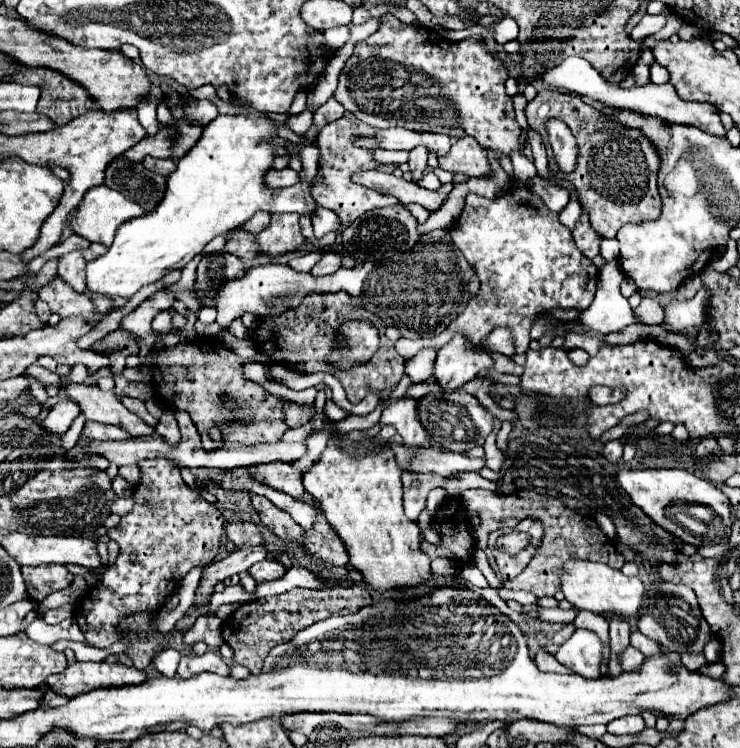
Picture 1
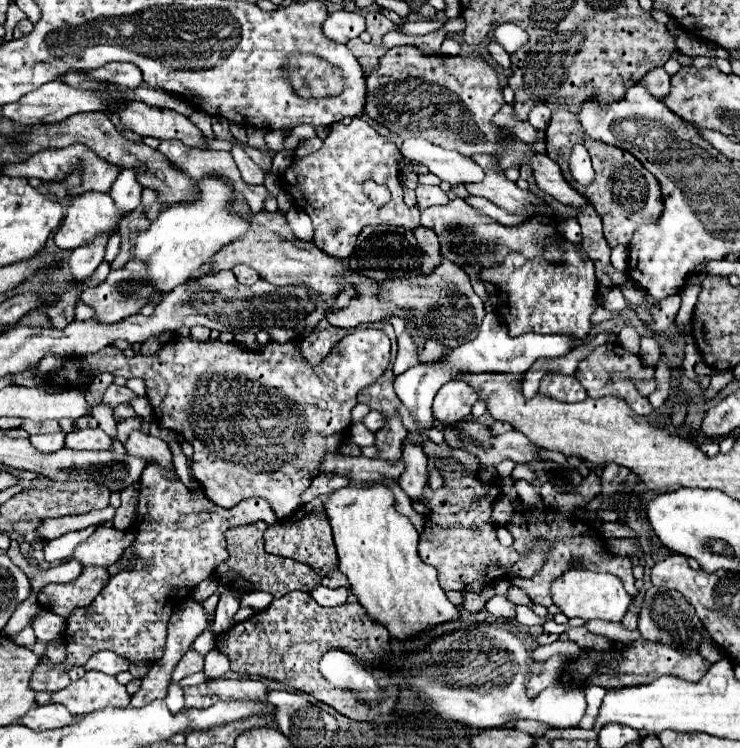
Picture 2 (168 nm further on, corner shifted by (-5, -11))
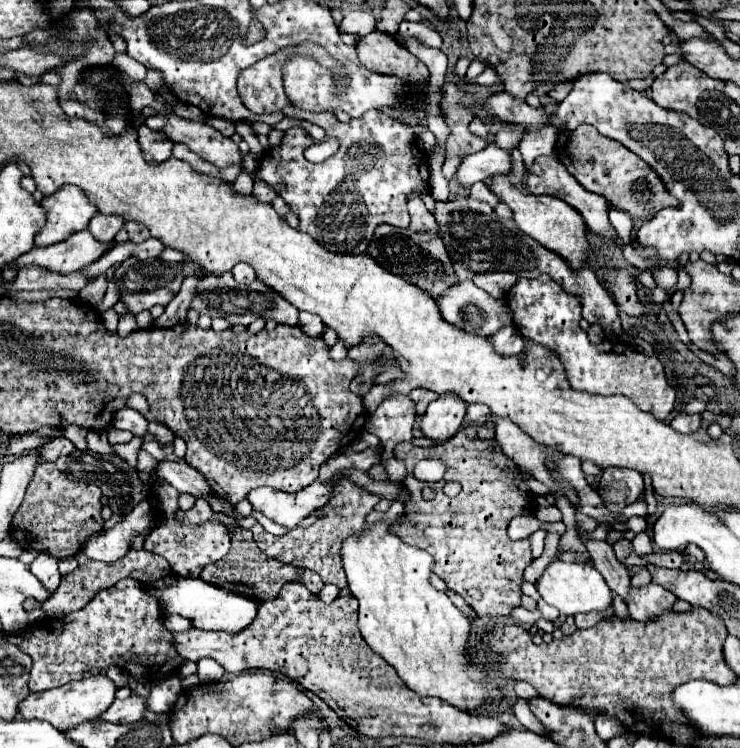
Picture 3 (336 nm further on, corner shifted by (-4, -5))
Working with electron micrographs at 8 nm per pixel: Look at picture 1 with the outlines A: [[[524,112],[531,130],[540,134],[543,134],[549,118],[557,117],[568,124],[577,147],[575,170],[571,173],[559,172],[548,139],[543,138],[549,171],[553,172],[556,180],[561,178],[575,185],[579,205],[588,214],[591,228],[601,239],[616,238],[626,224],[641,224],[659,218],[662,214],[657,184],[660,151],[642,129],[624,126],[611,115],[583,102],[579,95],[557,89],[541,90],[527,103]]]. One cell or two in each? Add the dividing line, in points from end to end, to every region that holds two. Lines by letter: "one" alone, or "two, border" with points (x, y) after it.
A: one

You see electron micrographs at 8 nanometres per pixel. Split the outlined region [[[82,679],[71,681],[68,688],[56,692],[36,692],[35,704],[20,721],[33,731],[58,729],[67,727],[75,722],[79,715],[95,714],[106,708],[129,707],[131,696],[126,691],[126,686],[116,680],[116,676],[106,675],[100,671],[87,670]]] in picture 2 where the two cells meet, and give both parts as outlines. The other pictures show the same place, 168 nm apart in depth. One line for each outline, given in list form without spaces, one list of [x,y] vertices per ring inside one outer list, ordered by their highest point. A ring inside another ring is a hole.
[[[87,670],[85,674],[60,691],[36,692],[35,704],[60,704],[75,717],[95,714],[106,708],[129,707],[131,696],[126,686],[118,683],[116,676],[95,670]]]
[[[34,704],[20,723],[29,729],[33,729],[33,731],[43,731],[67,727],[75,720],[76,717],[60,704],[43,706]]]

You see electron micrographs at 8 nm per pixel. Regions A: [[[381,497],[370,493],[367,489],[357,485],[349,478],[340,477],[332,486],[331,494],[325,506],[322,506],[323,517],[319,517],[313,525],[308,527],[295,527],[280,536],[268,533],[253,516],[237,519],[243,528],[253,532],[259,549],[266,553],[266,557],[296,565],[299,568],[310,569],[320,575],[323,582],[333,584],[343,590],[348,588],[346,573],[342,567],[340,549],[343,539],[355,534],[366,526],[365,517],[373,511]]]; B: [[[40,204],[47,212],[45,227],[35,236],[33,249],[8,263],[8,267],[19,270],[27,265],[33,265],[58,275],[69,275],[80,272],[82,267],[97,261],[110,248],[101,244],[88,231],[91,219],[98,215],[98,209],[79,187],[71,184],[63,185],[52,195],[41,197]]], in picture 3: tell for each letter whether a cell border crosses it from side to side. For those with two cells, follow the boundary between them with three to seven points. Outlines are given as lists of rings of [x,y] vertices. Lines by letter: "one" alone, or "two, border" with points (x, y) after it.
A: one
B: two, border (87, 230), (73, 232), (66, 238), (46, 246), (35, 246)

